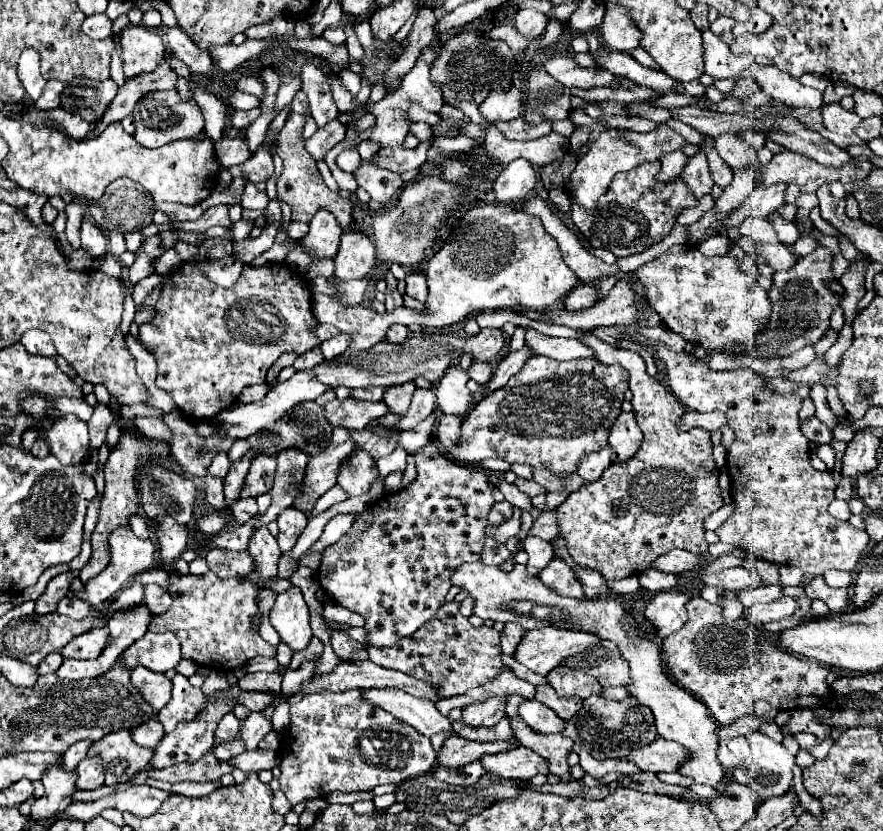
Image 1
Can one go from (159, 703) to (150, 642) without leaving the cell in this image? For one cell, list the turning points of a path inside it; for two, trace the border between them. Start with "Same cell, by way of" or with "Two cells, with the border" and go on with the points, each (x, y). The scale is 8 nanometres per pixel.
Two cells, with the border (130, 670), (133, 670), (135, 667), (137, 667), (137, 665), (141, 664), (144, 665), (144, 668), (152, 669), (152, 672), (159, 672), (165, 674)

